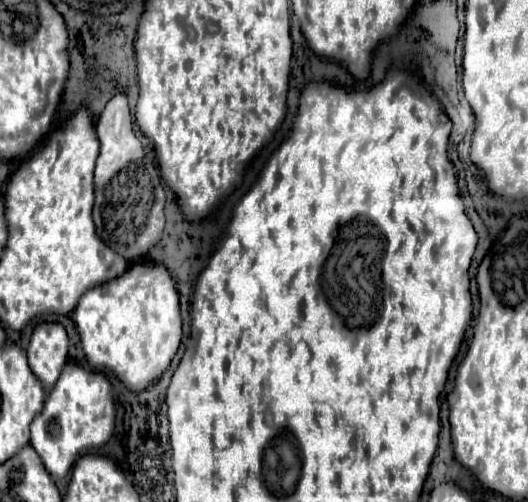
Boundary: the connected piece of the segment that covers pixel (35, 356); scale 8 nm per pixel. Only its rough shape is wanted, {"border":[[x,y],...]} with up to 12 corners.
{"border":[[59,322],[35,326],[27,346],[31,370],[47,392],[67,364]]}

